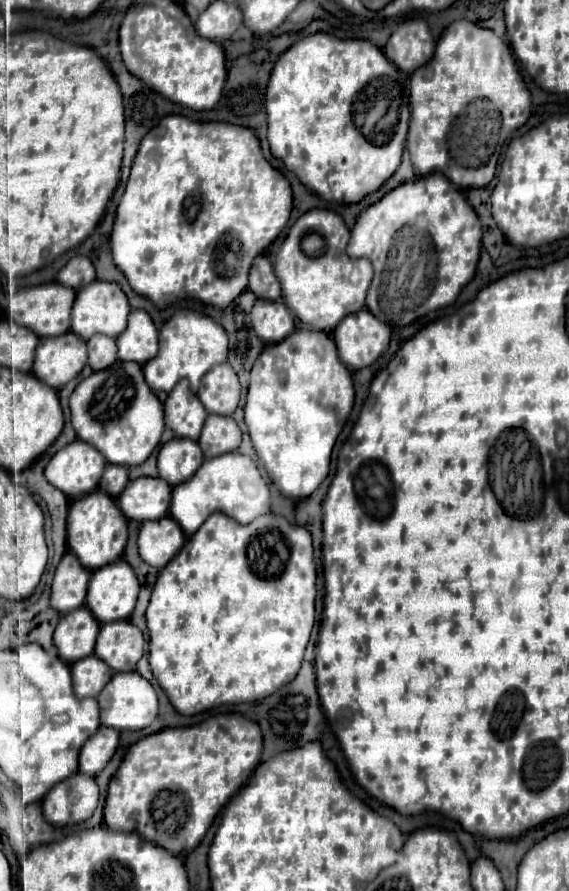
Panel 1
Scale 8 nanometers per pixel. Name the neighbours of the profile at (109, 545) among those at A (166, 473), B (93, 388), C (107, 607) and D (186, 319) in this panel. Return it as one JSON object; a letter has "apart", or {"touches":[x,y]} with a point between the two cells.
{"A":"apart","B":"apart","C":{"touches":[106,565]},"D":"apart"}

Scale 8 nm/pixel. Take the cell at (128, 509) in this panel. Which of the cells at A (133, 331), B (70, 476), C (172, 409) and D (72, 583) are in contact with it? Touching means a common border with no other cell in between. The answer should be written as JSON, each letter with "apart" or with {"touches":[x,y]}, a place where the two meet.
{"A":"apart","B":"apart","C":"apart","D":"apart"}

